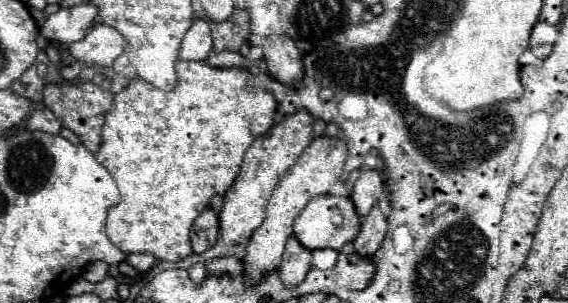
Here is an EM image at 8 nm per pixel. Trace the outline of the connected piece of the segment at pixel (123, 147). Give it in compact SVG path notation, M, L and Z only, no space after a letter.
M177 60L175 68L177 68L177 80L179 82L177 82L175 90L171 90L171 92L163 92L163 90L151 86L145 80L129 80L125 90L115 94L113 106L107 112L105 126L103 126L103 132L101 132L103 142L101 142L101 148L97 152L97 160L109 170L109 174L113 176L113 180L119 186L119 192L121 192L121 202L117 206L113 206L109 210L109 216L107 216L107 236L109 236L109 240L117 248L121 248L125 254L149 252L149 254L157 256L159 260L171 260L171 262L177 262L177 260L181 260L181 258L185 258L185 256L189 256L193 252L191 250L191 240L189 240L189 230L191 230L193 220L209 206L209 200L215 194L223 196L231 188L247 148L251 146L251 142L255 138L263 136L273 126L273 114L277 110L277 102L275 102L273 94L265 92L263 88L257 88L253 84L253 78L251 78L251 74L247 70L239 70L239 68L211 68L205 62L185 62L185 60Z

